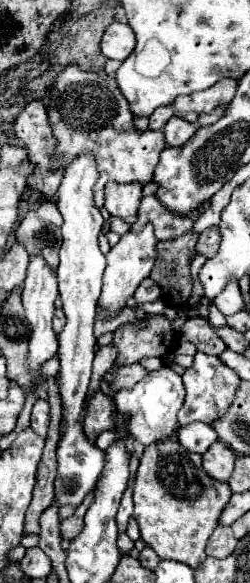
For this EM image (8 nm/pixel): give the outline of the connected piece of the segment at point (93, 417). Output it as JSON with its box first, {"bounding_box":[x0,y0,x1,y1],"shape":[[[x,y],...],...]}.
{"bounding_box":[83,391,117,443],"shape":[[[97,391],[89,399],[89,411],[87,411],[85,425],[83,425],[83,431],[91,443],[97,441],[101,431],[115,431],[117,423],[115,423],[113,415],[115,415],[115,407],[113,407],[111,397]]]}

